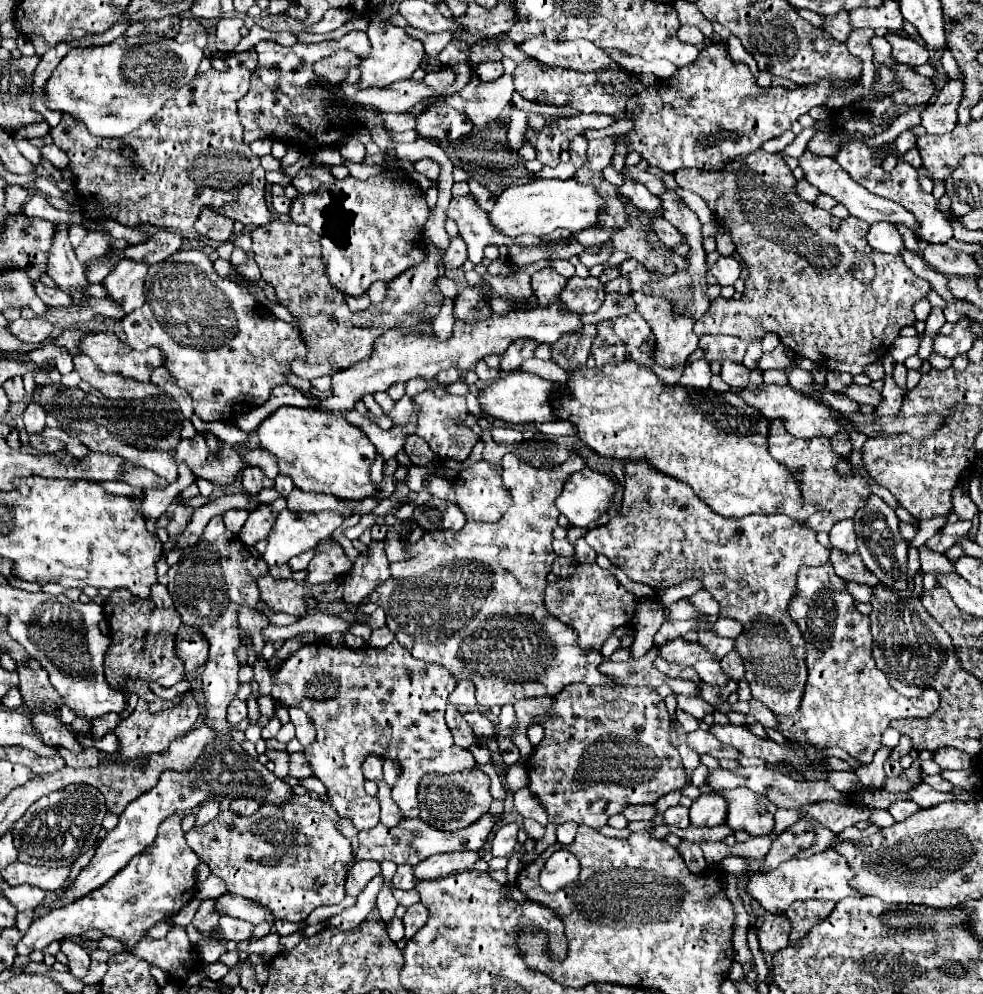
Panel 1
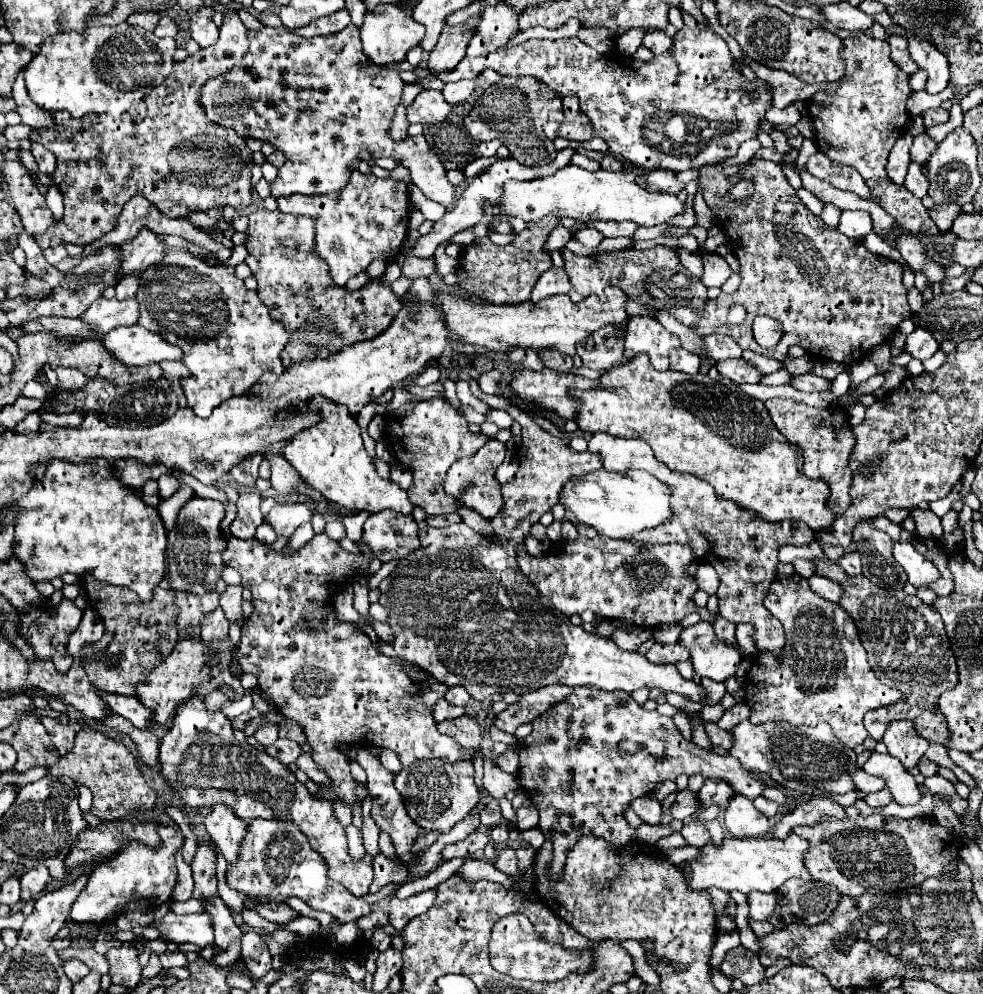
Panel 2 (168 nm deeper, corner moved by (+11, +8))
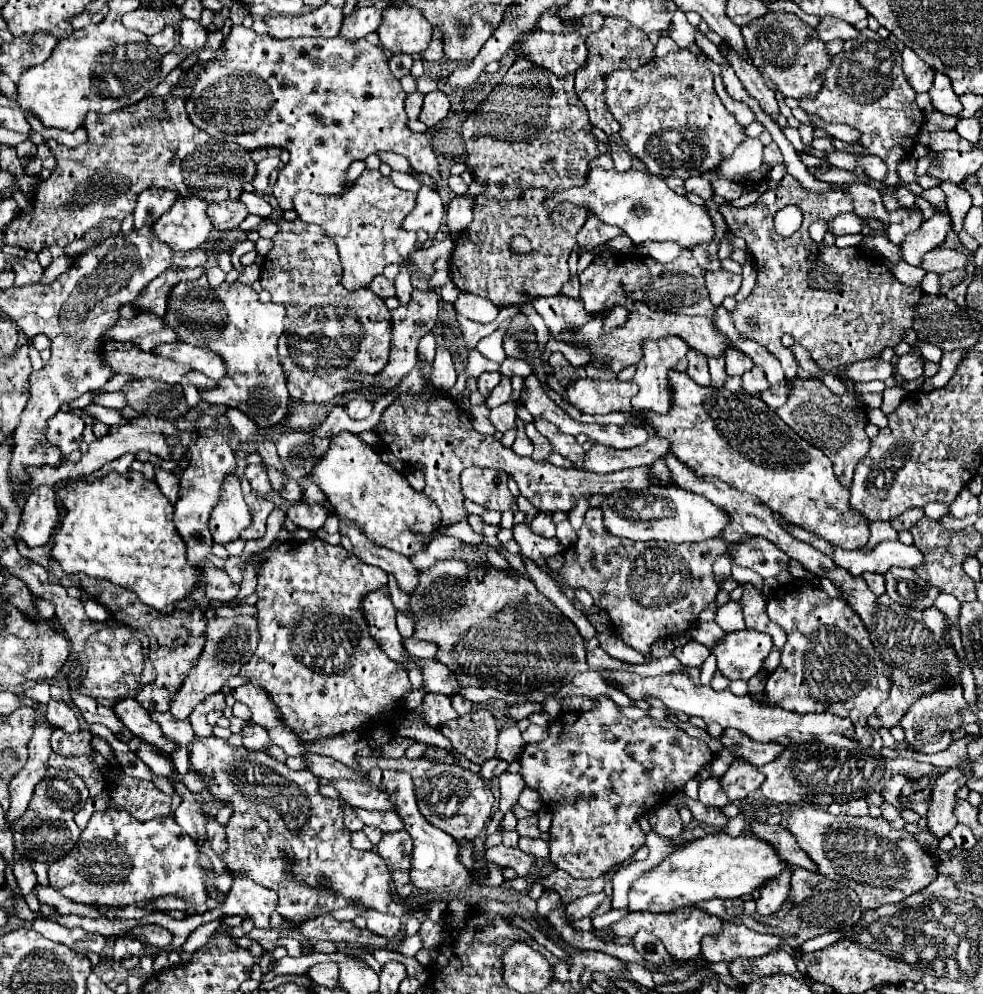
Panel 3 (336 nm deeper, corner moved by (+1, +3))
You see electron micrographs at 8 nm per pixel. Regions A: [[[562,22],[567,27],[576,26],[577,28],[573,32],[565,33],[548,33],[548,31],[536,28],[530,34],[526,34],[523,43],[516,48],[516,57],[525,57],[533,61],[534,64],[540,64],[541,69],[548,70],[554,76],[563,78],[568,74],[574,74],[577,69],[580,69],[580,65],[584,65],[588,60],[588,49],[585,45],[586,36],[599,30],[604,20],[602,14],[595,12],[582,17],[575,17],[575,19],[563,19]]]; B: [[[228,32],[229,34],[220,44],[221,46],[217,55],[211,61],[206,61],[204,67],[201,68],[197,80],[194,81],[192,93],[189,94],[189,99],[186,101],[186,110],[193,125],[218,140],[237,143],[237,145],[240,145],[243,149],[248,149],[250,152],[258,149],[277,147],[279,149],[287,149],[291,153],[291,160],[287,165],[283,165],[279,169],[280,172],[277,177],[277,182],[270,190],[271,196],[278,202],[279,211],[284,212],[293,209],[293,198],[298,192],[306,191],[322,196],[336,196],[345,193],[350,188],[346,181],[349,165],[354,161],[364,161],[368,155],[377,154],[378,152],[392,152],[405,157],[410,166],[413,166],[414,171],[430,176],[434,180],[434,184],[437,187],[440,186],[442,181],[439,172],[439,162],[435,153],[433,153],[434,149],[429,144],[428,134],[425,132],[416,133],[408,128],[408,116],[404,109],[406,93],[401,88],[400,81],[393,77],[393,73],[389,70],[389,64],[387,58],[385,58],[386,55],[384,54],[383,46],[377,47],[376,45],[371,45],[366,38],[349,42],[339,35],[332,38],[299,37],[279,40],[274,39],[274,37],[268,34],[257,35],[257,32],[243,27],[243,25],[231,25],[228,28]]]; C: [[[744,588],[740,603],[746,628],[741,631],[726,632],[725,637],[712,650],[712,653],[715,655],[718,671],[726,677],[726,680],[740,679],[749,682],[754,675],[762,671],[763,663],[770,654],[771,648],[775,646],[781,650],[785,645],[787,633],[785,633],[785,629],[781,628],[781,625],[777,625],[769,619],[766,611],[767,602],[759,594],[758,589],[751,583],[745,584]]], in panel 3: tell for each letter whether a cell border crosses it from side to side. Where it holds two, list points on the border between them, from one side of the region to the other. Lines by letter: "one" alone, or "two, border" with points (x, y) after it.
A: one
B: one
C: two, border (745, 628), (766, 632), (774, 645)

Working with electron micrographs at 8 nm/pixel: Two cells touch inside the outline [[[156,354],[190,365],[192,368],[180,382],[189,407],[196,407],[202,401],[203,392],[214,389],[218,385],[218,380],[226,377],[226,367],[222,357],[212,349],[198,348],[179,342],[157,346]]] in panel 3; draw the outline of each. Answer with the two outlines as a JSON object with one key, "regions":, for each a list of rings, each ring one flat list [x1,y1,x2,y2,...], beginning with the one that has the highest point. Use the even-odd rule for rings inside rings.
{"regions":[[[184,342,157,346,158,356,190,365,192,370,205,374,213,380,226,377,226,367,222,357,212,349,198,348]],[[191,370,190,373,184,375,180,382,189,407,196,407,202,401,203,392,214,389,216,385,218,385,218,380,206,377,205,374,195,370]]]}

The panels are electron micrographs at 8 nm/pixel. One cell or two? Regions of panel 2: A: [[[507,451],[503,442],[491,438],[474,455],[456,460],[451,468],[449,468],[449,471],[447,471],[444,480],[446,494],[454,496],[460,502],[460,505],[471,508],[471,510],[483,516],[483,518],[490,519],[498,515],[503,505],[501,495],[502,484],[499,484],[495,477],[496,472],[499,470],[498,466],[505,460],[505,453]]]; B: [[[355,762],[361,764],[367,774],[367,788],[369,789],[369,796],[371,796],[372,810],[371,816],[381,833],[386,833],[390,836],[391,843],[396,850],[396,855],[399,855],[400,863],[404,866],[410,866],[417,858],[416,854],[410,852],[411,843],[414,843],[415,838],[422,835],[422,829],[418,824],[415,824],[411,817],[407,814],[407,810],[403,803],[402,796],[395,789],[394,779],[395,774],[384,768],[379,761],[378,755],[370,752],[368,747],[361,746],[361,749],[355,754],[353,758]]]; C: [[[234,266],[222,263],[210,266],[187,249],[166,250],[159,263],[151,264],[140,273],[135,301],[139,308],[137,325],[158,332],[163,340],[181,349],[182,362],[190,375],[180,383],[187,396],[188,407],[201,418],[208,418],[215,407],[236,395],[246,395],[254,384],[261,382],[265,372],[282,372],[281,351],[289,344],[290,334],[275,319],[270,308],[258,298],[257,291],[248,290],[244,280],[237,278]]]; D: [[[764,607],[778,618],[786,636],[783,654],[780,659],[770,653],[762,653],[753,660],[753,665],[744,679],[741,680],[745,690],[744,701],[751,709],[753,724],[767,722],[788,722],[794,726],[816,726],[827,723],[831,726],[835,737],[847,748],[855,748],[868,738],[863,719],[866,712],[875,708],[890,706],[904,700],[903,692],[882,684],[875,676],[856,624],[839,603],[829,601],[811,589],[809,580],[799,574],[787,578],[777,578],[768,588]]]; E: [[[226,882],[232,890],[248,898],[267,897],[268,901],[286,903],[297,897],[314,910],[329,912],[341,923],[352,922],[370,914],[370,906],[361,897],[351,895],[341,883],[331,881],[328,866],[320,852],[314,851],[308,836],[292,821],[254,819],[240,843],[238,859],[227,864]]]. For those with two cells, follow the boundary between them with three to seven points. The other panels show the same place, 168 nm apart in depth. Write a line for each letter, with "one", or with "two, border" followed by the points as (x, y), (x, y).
A: one
B: one
C: one
D: one
E: one

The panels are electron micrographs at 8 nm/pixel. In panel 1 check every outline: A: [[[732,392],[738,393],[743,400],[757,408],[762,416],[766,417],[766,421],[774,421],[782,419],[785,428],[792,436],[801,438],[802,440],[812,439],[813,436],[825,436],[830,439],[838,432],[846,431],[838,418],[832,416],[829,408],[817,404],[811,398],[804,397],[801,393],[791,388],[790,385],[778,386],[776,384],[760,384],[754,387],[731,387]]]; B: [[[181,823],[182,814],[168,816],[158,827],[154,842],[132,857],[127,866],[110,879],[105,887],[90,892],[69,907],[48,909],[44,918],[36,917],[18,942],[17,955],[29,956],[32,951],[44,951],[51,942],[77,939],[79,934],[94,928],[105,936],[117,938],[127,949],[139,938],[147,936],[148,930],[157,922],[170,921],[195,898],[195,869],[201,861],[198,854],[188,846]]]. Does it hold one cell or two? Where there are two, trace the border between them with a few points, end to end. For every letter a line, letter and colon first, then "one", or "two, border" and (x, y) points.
A: one
B: one

